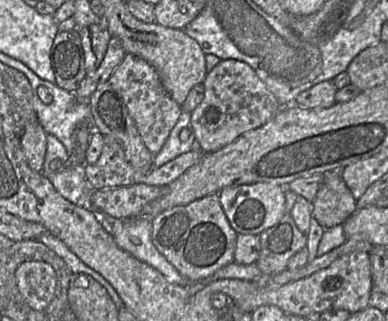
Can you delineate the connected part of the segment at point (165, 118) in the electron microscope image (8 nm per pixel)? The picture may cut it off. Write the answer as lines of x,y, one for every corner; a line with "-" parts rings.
126,54
108,82
121,94
146,148
156,155
176,124
181,107
165,90
156,69
144,59

